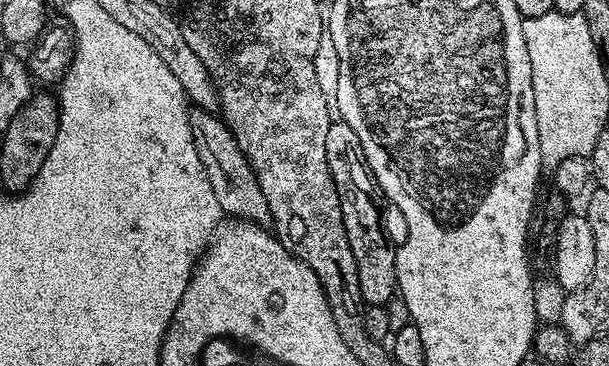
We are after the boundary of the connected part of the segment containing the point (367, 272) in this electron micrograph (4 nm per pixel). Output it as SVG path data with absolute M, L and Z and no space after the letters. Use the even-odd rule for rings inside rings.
M334 122L326 134L326 162L330 166L330 174L334 178L334 186L338 190L338 202L342 206L342 222L346 226L346 238L350 242L350 250L354 254L354 262L358 266L358 286L360 299L365 305L380 304L387 306L397 295L396 287L396 248L388 241L384 233L384 224L380 221L381 193L378 185L364 159L362 142L358 142L358 134L350 130L350 126L343 122Z

